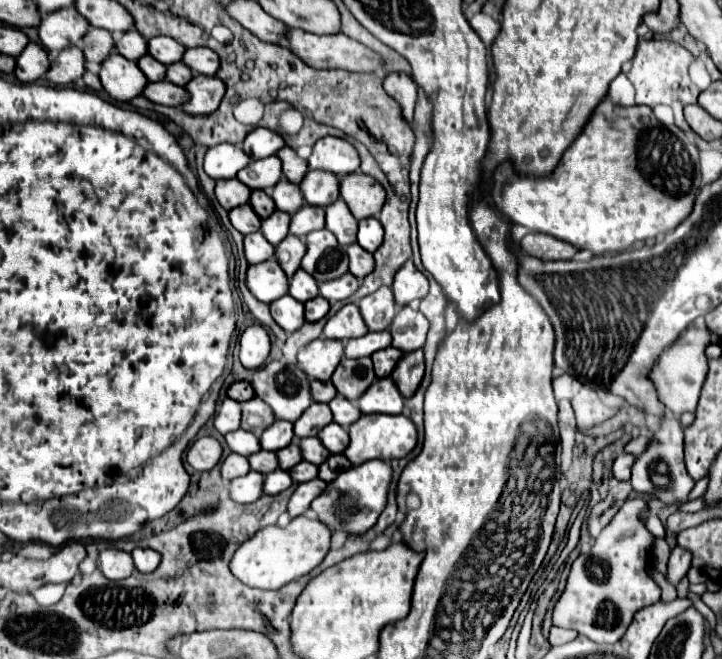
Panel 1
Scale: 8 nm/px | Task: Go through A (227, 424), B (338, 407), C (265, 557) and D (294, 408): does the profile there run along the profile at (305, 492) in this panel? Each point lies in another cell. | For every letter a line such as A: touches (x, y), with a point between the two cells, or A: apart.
A: apart
B: apart
C: touches (300, 515)
D: apart

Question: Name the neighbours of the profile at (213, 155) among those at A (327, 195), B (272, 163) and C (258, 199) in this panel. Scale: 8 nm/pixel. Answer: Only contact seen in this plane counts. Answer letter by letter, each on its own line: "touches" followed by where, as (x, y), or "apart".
A: apart
B: touches (244, 168)
C: apart

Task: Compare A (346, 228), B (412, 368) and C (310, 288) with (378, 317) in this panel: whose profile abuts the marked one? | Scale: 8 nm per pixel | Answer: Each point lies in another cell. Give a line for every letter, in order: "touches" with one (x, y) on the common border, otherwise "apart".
A: apart
B: apart
C: apart

